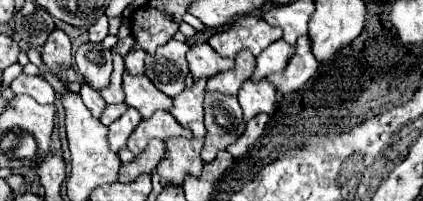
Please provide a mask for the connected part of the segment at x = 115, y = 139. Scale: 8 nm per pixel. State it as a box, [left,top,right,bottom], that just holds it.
[108,105,140,151]

